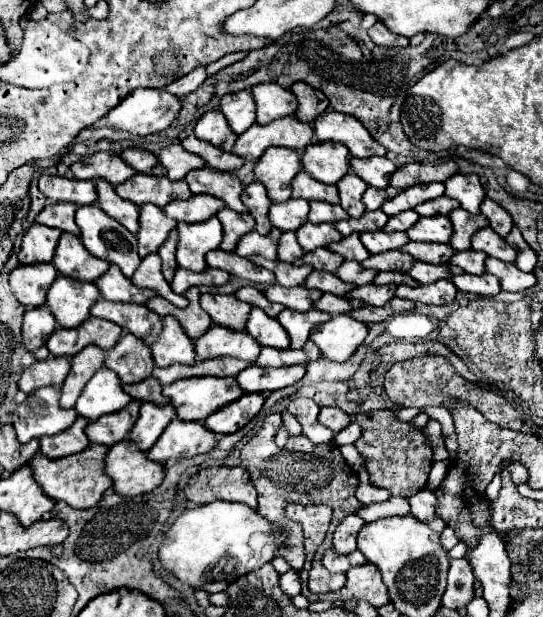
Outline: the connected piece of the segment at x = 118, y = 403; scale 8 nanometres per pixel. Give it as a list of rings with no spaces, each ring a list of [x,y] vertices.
[[[101,368],[85,384],[85,388],[75,404],[75,410],[79,416],[93,422],[105,414],[125,408],[129,402],[131,402],[131,398],[123,392],[119,376],[109,372],[109,368]]]

